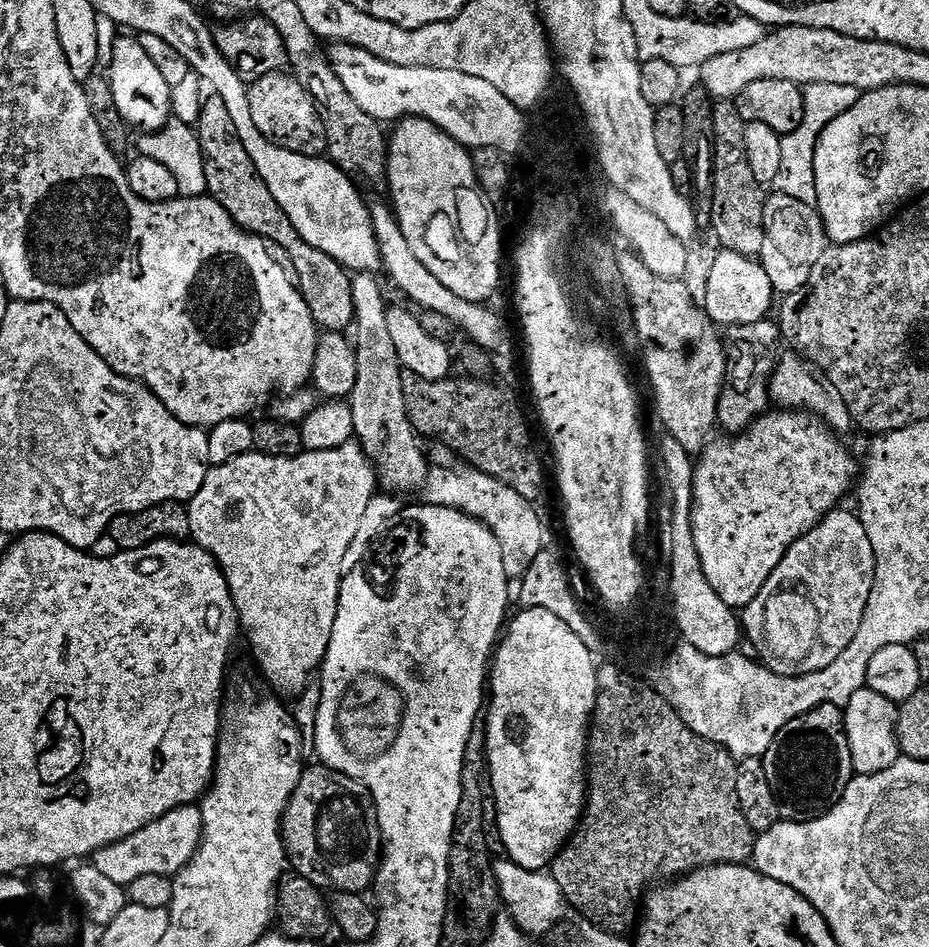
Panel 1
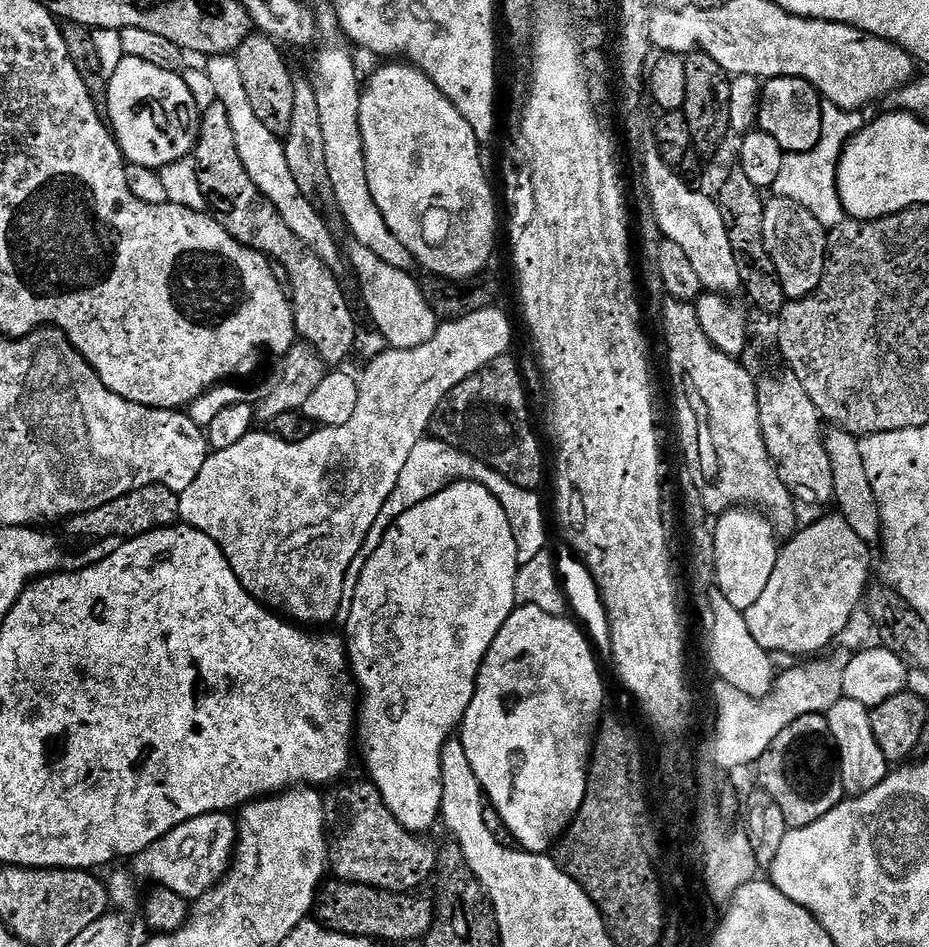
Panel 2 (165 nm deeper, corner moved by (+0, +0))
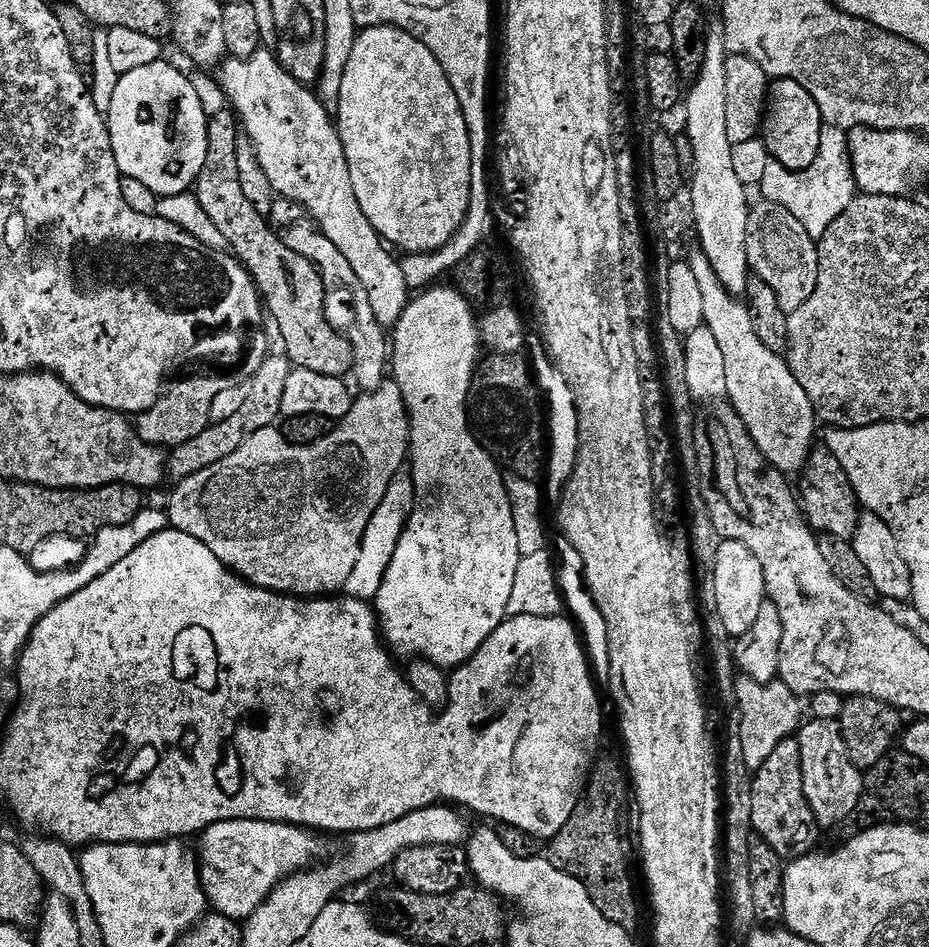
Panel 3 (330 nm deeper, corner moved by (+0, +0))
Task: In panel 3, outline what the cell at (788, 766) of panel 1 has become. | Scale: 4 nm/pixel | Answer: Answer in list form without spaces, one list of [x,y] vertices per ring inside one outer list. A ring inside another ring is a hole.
[[[789,738],[774,750],[752,778],[752,831],[780,857],[807,856],[817,847],[818,825],[804,793],[804,775],[800,765],[800,743]]]

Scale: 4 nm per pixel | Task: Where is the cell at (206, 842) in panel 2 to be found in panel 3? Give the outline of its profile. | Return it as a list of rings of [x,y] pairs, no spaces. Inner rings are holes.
[[[223,820],[201,833],[200,882],[211,909],[237,922],[249,920],[283,880],[309,867],[320,852],[311,831],[273,820]]]

